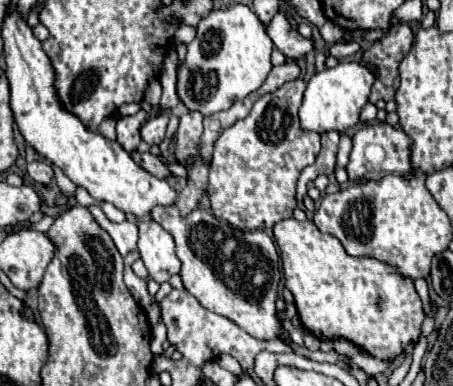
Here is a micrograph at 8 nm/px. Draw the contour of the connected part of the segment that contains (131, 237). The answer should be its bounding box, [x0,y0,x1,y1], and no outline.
[86,205,138,255]

